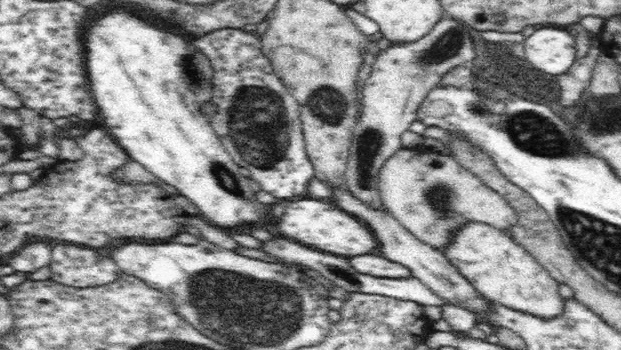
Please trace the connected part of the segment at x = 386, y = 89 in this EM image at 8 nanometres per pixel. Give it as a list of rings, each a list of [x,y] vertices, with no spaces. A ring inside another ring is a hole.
[[[444,17],[441,22],[415,42],[393,43],[390,47],[379,52],[372,65],[372,72],[363,83],[363,97],[359,101],[362,109],[357,118],[356,126],[353,126],[352,146],[349,150],[347,168],[344,172],[344,186],[353,193],[358,200],[384,210],[383,201],[377,191],[377,174],[381,166],[393,157],[403,146],[401,134],[408,130],[409,124],[416,119],[419,104],[425,100],[429,92],[438,87],[441,77],[452,68],[463,65],[475,58],[475,47],[473,47],[474,31],[458,19]]]

